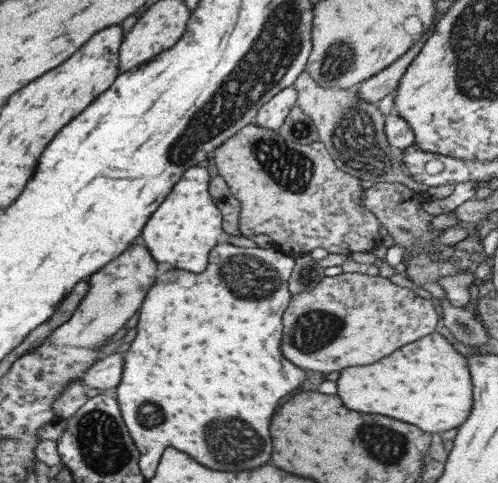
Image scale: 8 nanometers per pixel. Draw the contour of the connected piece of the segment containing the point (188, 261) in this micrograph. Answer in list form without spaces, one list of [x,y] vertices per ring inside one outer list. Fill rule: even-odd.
[[[191,166],[172,187],[166,200],[150,216],[144,226],[142,240],[150,248],[154,260],[168,262],[176,268],[200,274],[206,270],[208,252],[224,239],[223,216],[209,193],[210,174],[206,167]],[[222,236],[222,238],[220,238]],[[220,238],[220,240],[218,240]]]

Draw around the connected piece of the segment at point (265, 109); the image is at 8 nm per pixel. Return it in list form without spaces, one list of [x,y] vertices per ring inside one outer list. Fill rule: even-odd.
[[[294,85],[283,88],[278,94],[270,98],[264,106],[260,107],[254,123],[262,128],[279,132],[288,113],[296,105],[296,99],[297,90],[294,88]]]

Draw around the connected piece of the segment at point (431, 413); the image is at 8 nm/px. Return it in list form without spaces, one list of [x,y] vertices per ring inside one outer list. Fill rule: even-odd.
[[[434,331],[418,342],[402,346],[402,350],[396,350],[380,362],[342,370],[338,396],[350,410],[398,418],[430,434],[440,434],[458,428],[470,416],[473,383],[466,364],[467,357],[447,337]]]

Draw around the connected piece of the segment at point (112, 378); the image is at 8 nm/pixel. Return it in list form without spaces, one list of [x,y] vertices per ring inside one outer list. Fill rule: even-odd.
[[[122,354],[102,356],[88,370],[85,370],[82,384],[86,389],[98,388],[98,390],[114,390],[122,378]]]

